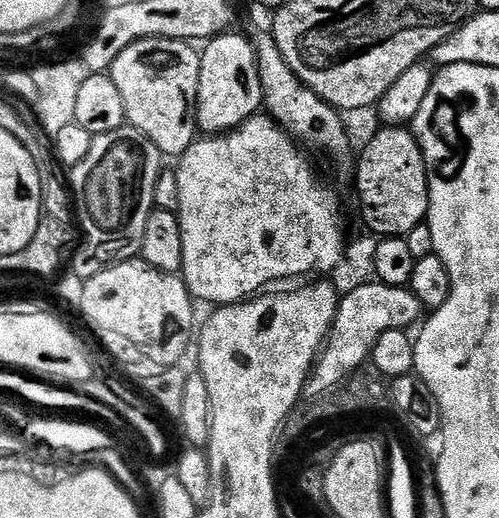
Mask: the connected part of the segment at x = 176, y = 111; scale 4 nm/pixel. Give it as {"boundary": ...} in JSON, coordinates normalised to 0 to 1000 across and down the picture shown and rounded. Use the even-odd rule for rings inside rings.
{"boundary":[[[313,69],[301,77],[275,77],[238,112],[230,112],[222,145],[246,187],[246,212],[257,245],[275,247],[321,290],[325,303],[359,305],[387,272],[397,268],[395,245],[395,191],[399,189],[399,131],[403,112],[397,95],[385,83],[369,77],[337,77]]]}

